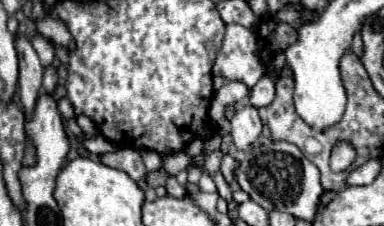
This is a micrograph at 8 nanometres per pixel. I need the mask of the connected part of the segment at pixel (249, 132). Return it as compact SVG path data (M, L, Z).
M244 106L232 118L232 138L238 150L248 150L262 134L262 122L254 106Z

